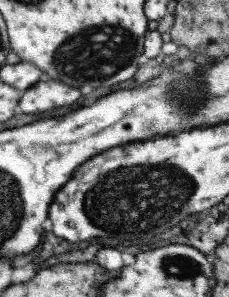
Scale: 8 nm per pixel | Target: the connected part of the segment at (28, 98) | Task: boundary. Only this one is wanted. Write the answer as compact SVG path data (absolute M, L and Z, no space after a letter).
M54 80L35 82L28 90L22 92L22 100L18 100L18 108L22 114L46 112L52 108L62 108L72 104L80 96L78 90L64 86Z

